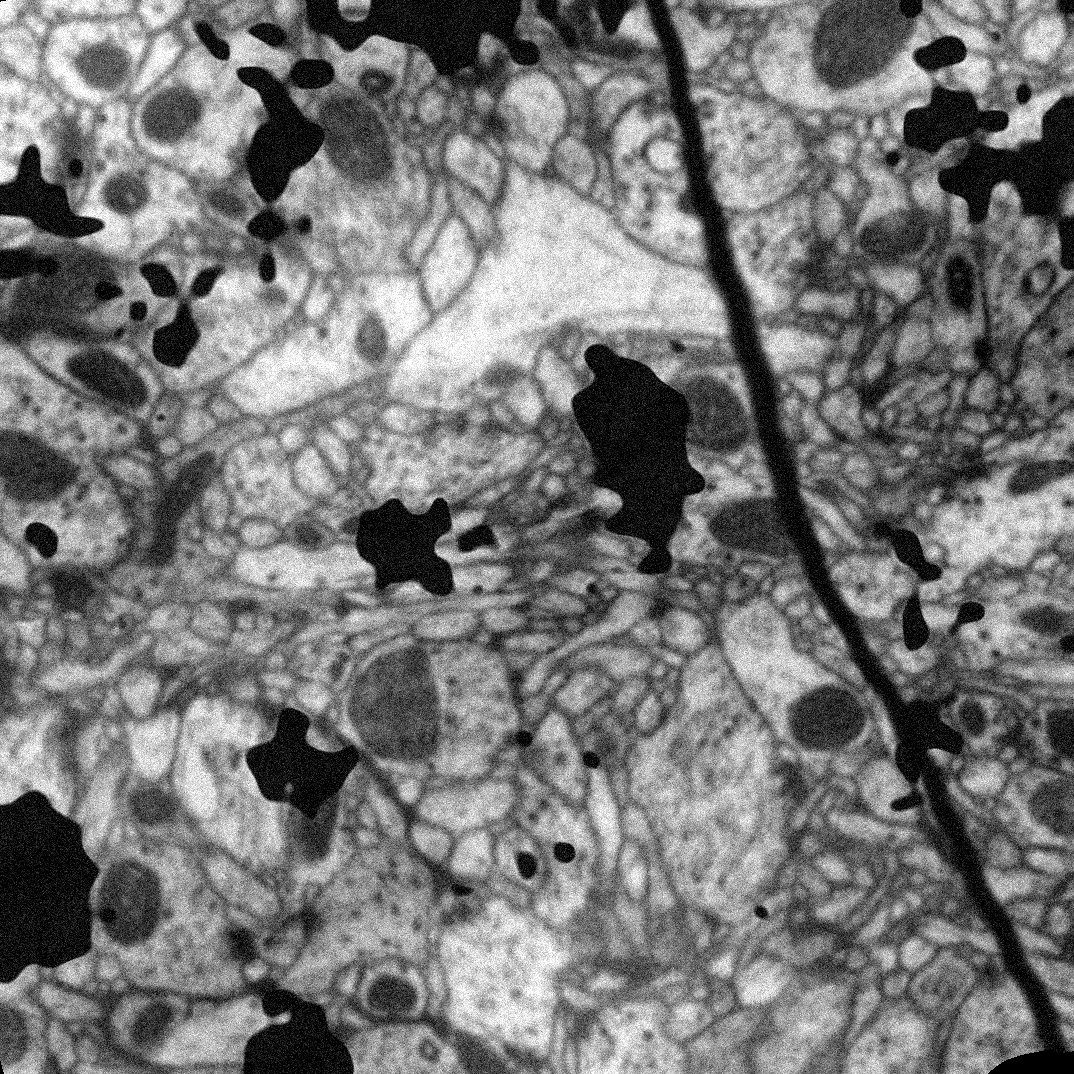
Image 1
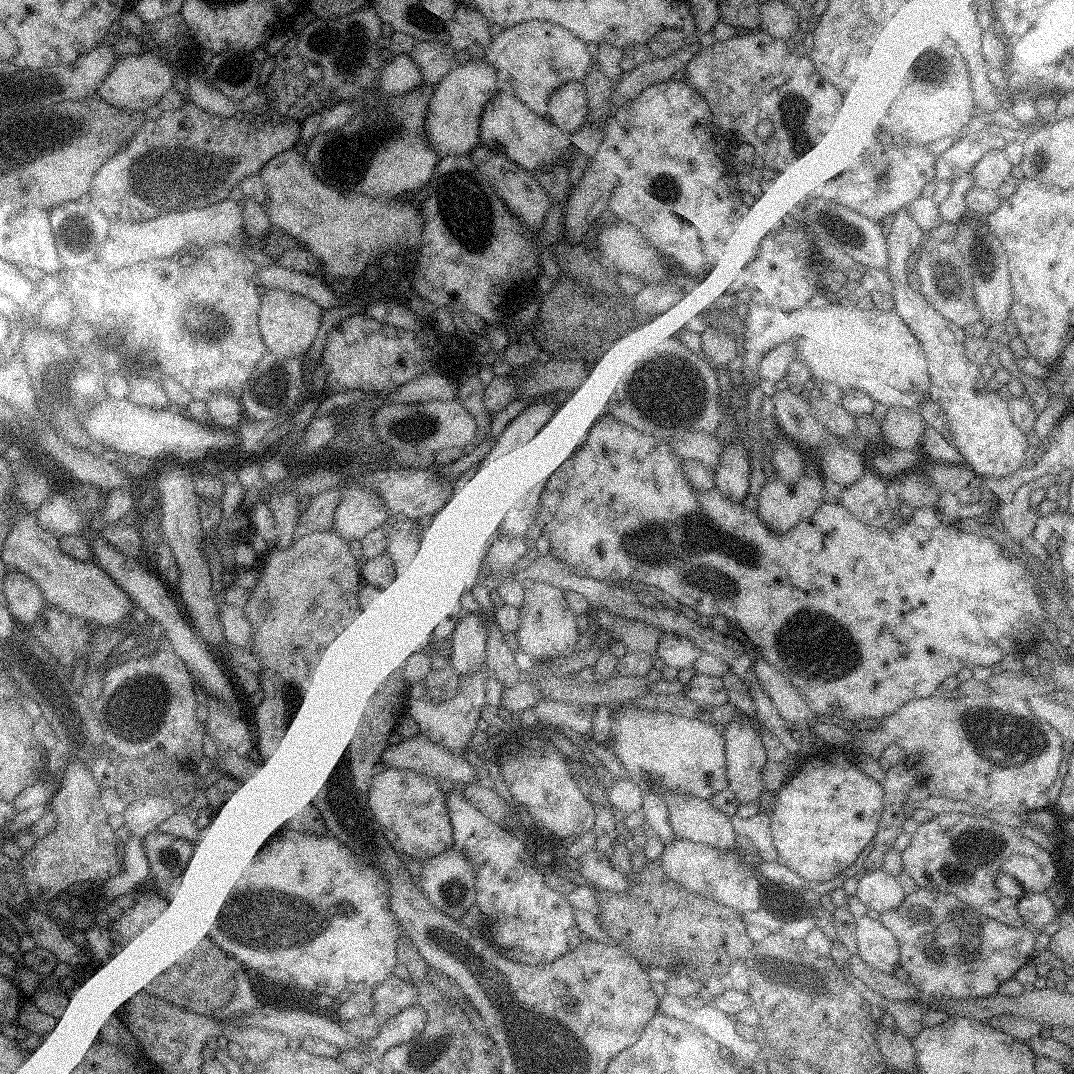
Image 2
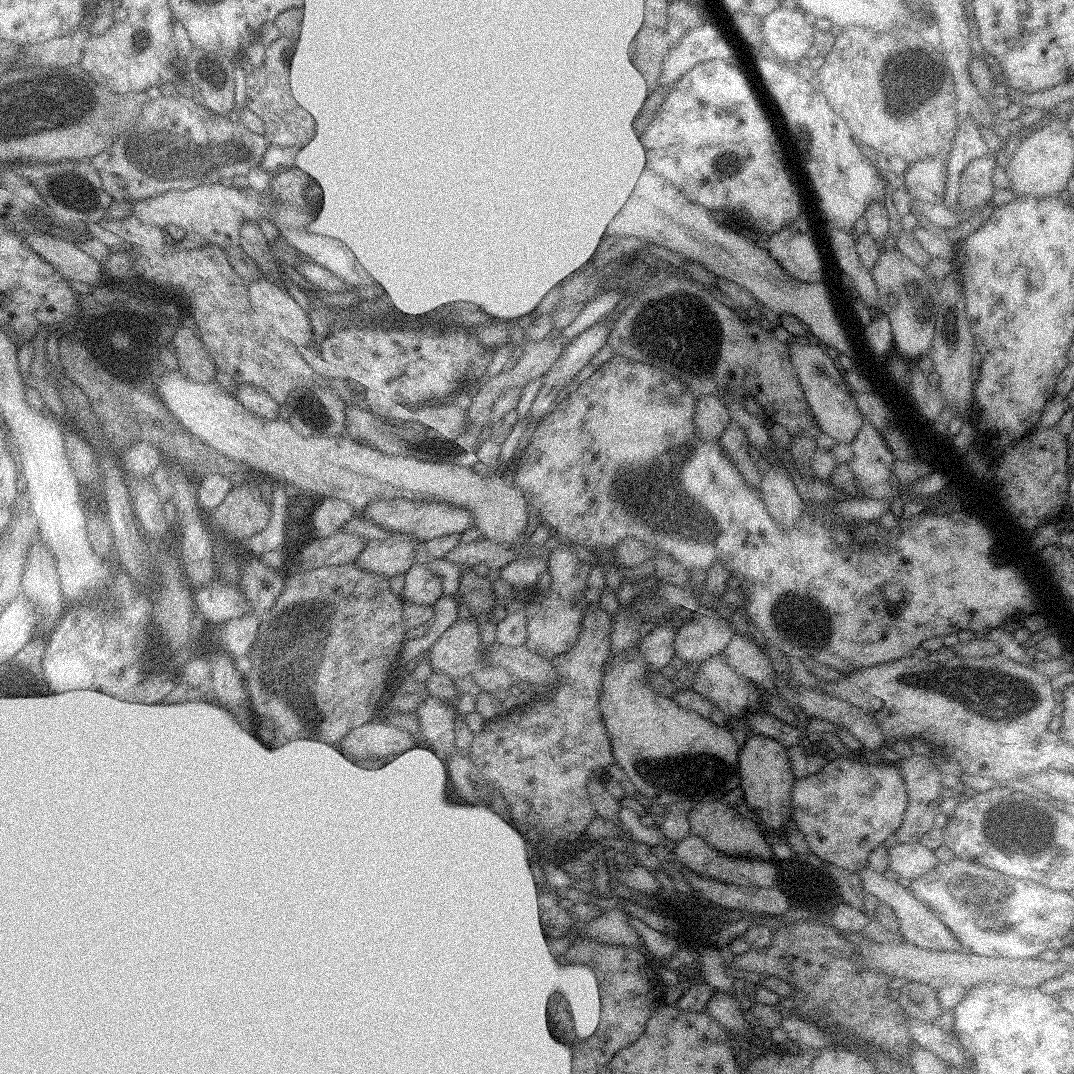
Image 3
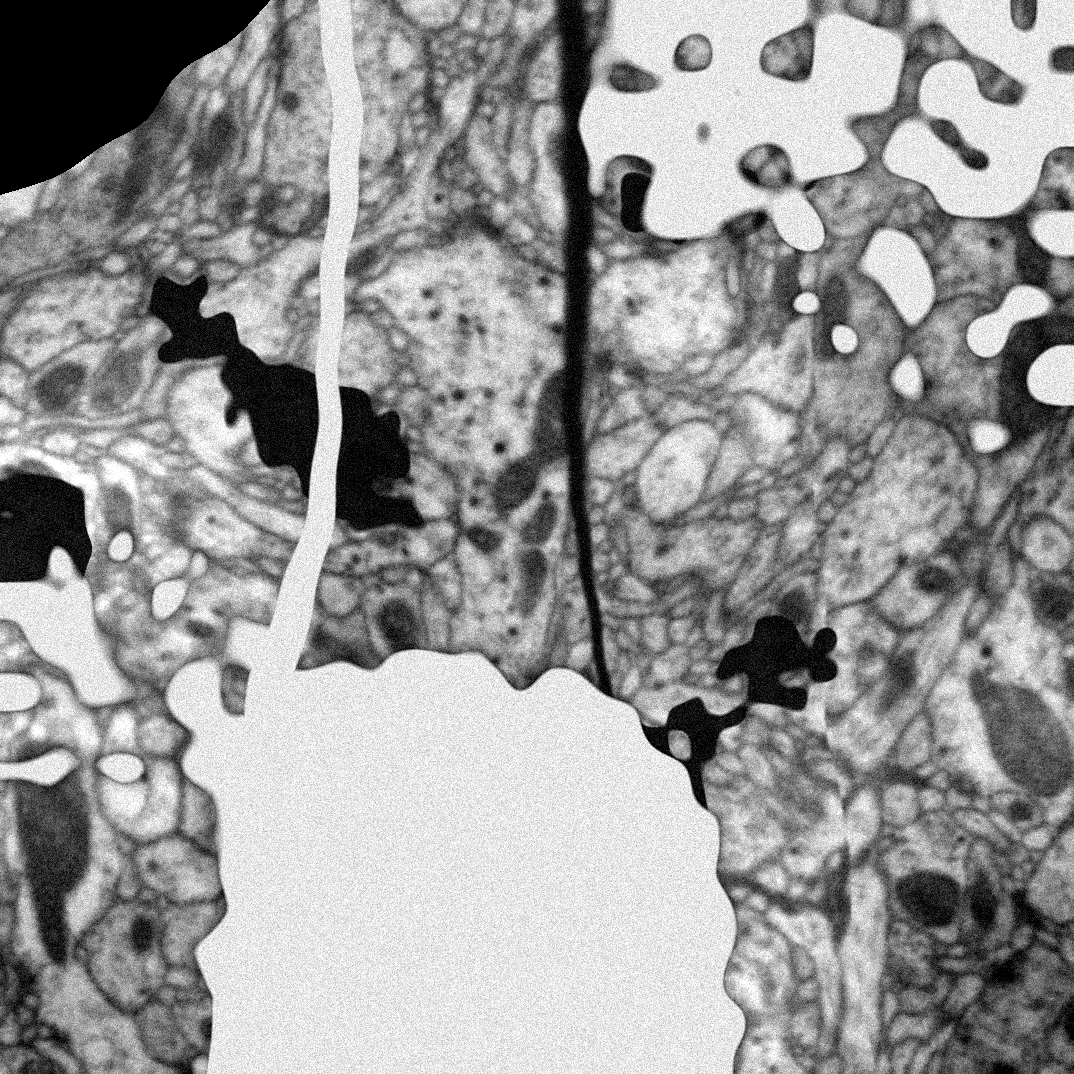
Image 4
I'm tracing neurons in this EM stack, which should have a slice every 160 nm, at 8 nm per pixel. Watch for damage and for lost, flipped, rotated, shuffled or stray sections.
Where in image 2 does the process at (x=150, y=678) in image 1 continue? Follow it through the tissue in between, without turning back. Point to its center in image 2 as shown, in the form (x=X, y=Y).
(x=27, y=597)

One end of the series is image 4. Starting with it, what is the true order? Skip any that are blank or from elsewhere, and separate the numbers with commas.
4, 2, 3, 1

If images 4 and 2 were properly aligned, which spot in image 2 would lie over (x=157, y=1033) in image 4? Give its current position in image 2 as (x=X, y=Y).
(x=345, y=0)

